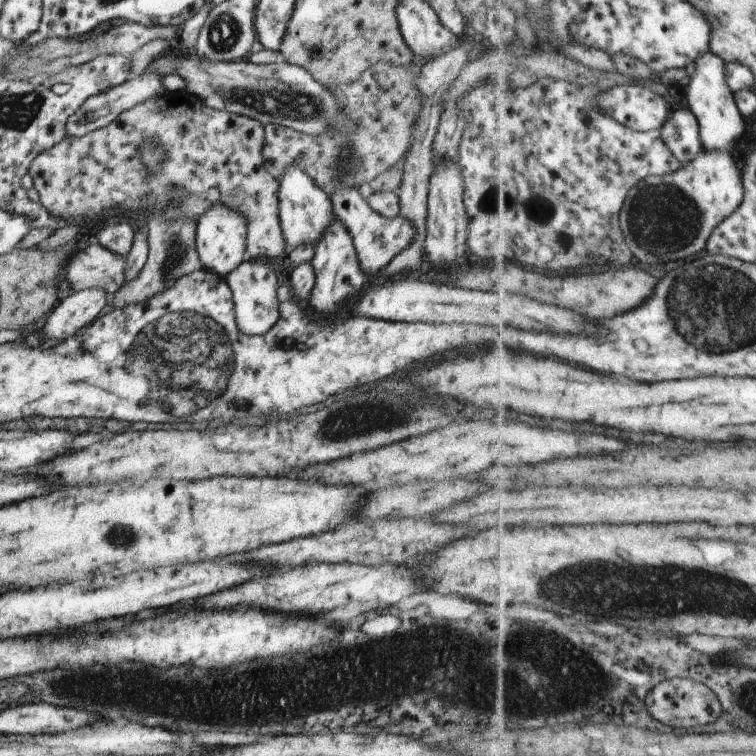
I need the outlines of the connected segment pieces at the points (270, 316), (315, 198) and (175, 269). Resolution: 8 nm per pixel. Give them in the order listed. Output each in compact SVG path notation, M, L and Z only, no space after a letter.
M245 260L223 280L232 294L237 331L246 335L262 335L279 315L278 286L271 264L263 260Z
M291 165L284 169L277 182L278 221L285 241L285 252L288 253L293 247L304 244L315 248L328 225L332 223L333 214L329 197L319 190L311 182L307 173L297 165Z
M145 209L148 234L146 243L148 251L143 268L134 279L124 282L111 296L110 304L120 309L126 304L137 304L151 298L154 294L168 289L177 278L202 268L195 246L195 225L193 220L163 222Z

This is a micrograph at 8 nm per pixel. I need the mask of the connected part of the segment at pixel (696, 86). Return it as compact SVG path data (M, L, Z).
M713 52L701 55L689 70L689 83L685 88L685 92L688 100L687 106L689 106L693 114L698 118L698 123L700 124L700 139L704 150L732 153L731 151L735 150L739 146L739 142L743 140L743 136L747 132L747 126L749 126L749 121L740 111L736 96L727 84L726 64L727 62Z

